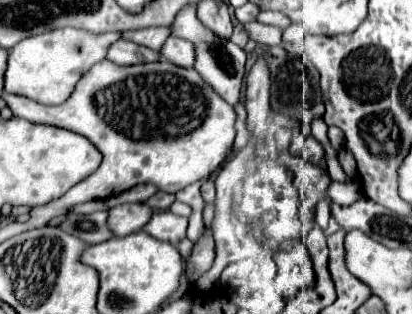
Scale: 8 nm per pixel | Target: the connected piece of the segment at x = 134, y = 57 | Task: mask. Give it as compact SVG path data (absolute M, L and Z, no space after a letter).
M117 41L115 45L111 45L107 49L107 57L109 61L117 63L117 65L135 65L135 63L147 63L147 61L157 61L159 59L159 53L157 51L151 51L147 47L141 47L141 45L135 45L131 41Z

